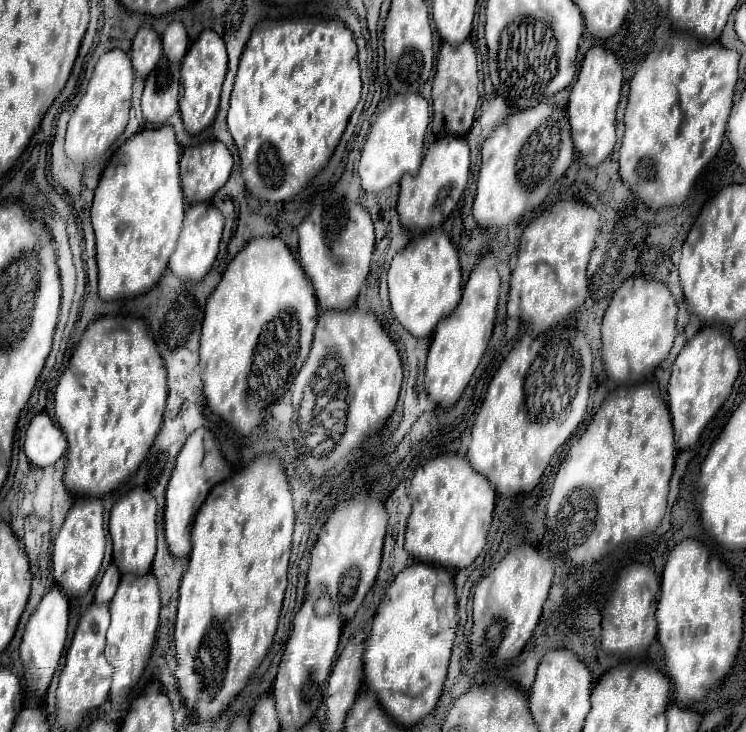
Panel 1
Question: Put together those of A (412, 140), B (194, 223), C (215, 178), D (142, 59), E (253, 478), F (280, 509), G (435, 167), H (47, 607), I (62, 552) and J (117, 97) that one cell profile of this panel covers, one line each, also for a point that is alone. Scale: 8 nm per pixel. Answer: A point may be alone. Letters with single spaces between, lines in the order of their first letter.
A
B
C
D
E F
G
H
I
J

